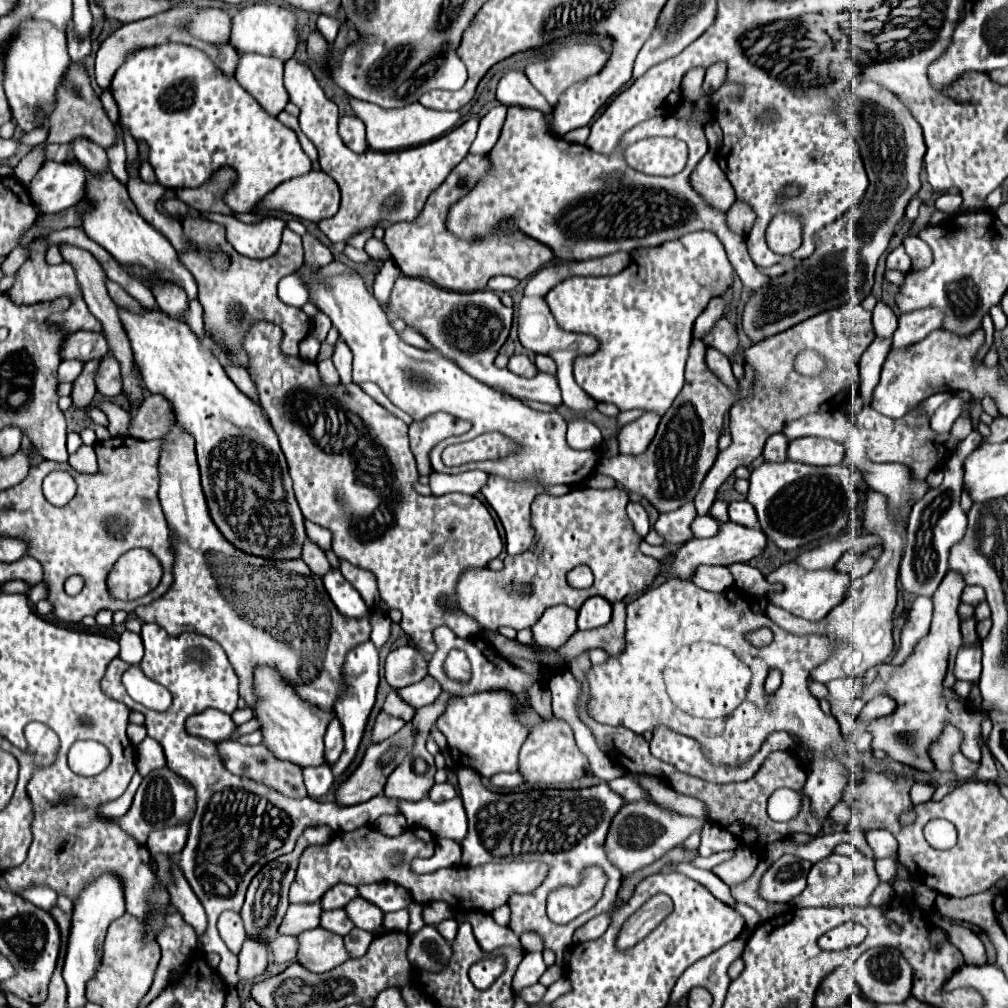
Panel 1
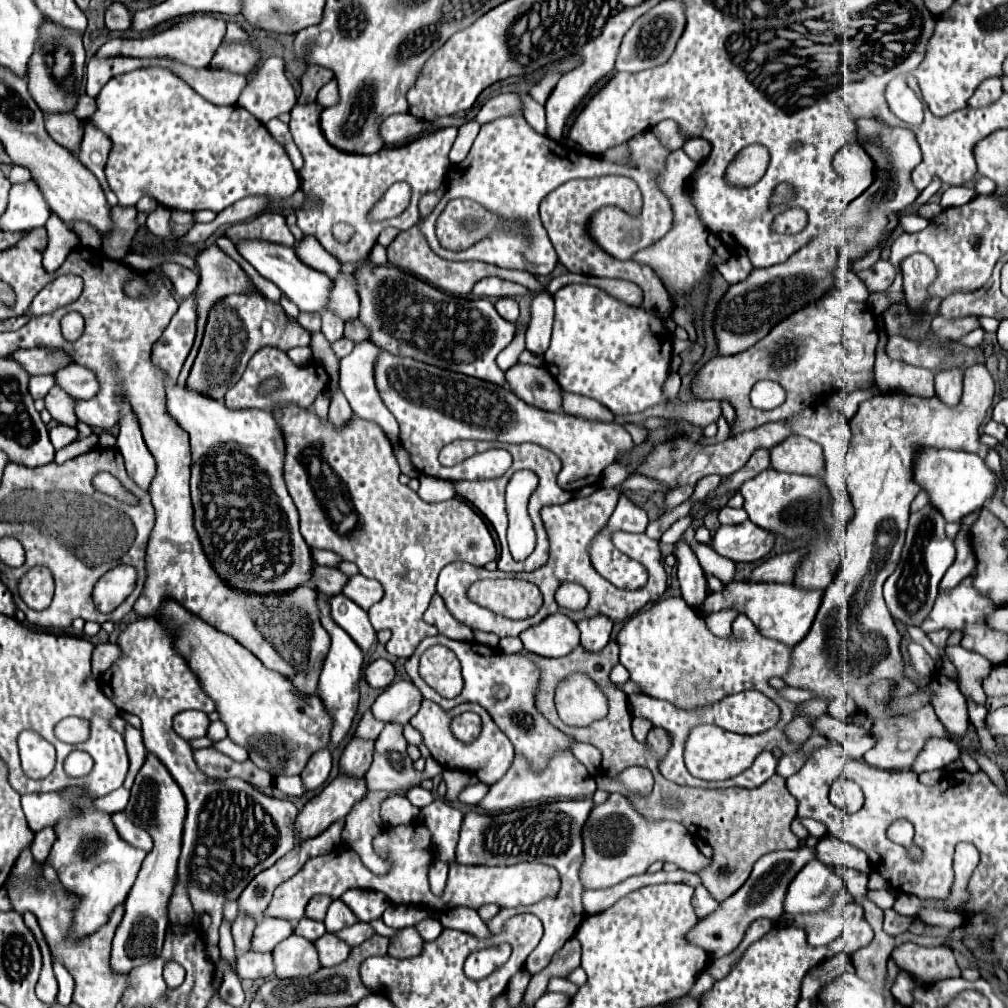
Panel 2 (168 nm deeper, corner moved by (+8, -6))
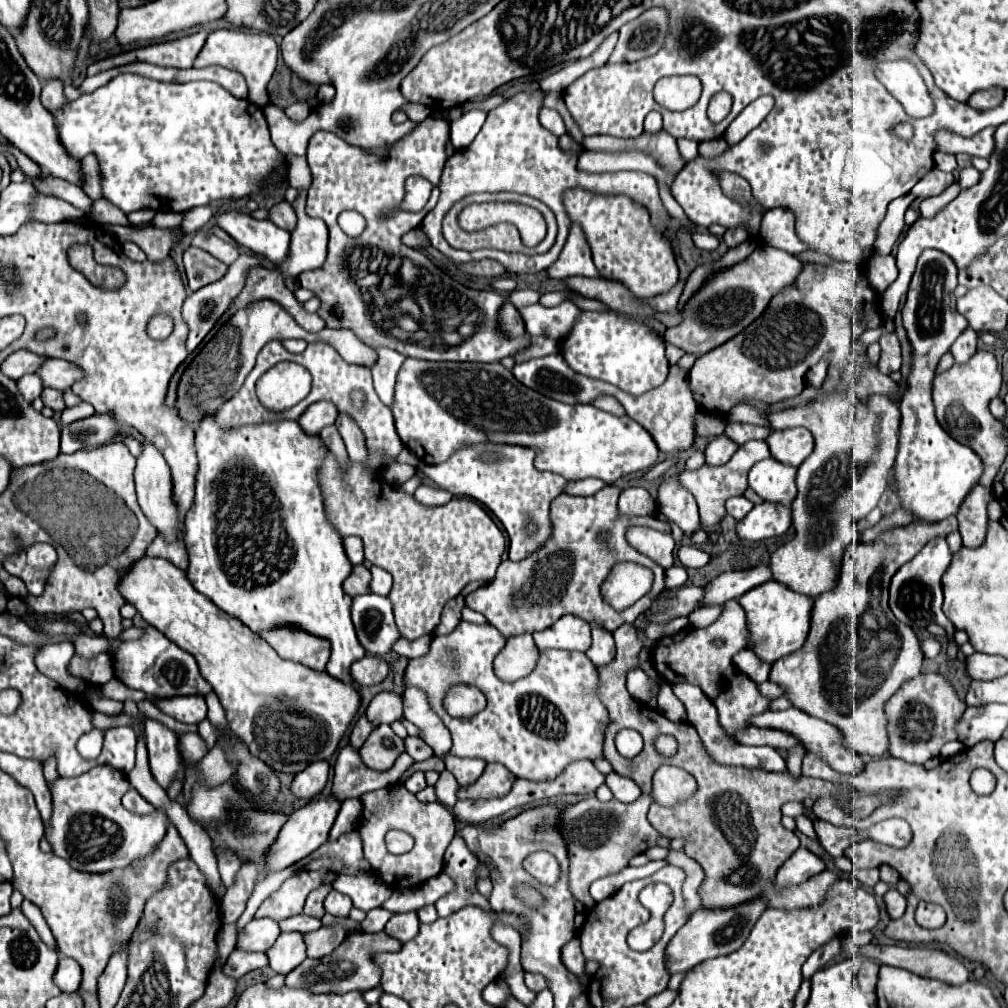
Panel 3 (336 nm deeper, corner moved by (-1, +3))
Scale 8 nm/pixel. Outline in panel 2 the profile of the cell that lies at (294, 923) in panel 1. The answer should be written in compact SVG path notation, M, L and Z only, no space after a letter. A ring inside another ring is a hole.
M263 918L257 922L253 936L251 936L251 950L253 952L271 952L281 940L293 934L293 922L279 920L279 918Z

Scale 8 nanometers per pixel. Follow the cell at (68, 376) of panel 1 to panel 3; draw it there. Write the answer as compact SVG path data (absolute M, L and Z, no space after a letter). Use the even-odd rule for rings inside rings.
M32 373L32 375L24 375L18 379L18 385L20 385L20 393L24 393L24 397L28 397L28 401L34 401L36 397L40 397L44 385L42 385L42 379L40 375Z

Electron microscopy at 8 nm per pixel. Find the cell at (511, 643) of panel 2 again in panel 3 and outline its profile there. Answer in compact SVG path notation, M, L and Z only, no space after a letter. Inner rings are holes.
M516 635L506 641L504 651L498 653L494 673L502 681L516 681L526 677L536 667L536 645L532 635Z

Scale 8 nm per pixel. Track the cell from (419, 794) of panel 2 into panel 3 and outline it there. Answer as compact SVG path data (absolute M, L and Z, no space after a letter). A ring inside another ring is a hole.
M416 771L406 783L404 783L404 787L410 791L410 793L418 793L418 791L422 791L424 787L426 787L426 779L424 779L424 773L422 771Z

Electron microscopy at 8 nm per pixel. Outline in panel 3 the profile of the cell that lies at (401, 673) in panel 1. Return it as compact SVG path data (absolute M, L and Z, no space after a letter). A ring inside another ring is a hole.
M366 655L352 665L352 679L358 685L376 685L386 679L388 671L390 671L390 667L382 657Z

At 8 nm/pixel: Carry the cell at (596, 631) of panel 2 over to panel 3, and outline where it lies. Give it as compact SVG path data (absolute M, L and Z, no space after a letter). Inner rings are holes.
M598 623L592 625L592 645L586 651L586 655L588 655L588 659L594 665L606 665L614 657L614 639L612 639L612 633L608 629L600 627Z

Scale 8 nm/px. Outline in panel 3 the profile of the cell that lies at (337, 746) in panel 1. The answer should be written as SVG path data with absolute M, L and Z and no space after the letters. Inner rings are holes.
M316 761L316 763L308 765L304 771L296 773L296 777L292 781L292 793L298 799L316 797L326 787L328 773L330 773L330 763L328 761Z

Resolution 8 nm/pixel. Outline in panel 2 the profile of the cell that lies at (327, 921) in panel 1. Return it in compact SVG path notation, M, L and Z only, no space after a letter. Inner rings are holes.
M301 918L297 924L295 924L295 930L293 930L297 936L303 936L307 940L317 940L321 938L327 930L323 926L323 922L315 922L315 920L309 920L309 918Z

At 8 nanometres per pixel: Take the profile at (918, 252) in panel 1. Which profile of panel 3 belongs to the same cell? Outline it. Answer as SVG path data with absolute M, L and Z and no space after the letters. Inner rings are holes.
M926 249L918 259L918 267L908 289L908 299L902 309L904 327L914 347L914 361L912 371L906 379L906 393L900 401L902 423L894 483L898 487L902 507L908 507L916 515L916 519L924 521L942 521L950 515L956 515L968 493L976 485L980 485L980 477L984 473L982 459L970 447L954 441L940 427L930 397L934 369L940 357L950 349L958 335L970 327L968 321L960 313L956 313L956 299L952 293L958 285L956 275L958 269L946 253Z

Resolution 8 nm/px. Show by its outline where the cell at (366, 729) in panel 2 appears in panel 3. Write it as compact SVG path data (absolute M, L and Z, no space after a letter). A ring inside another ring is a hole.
M362 715L362 717L356 721L354 729L352 729L350 743L352 743L356 749L360 749L360 747L362 747L362 743L368 739L368 735L370 735L374 729L376 729L376 725L374 725L374 723L370 723L366 715Z

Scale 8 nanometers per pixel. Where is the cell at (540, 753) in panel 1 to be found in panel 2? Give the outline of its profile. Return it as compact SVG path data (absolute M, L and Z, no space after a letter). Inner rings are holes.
M567 752L555 754L549 760L549 766L537 774L529 770L527 762L521 756L517 756L513 760L513 766L509 768L509 772L489 788L487 796L477 804L477 808L481 808L487 814L493 814L493 812L503 812L503 810L517 810L523 804L541 802L547 798L555 798L555 800L577 800L583 796L591 798L595 790L597 790L597 786L595 786L593 776L573 754L567 754Z

